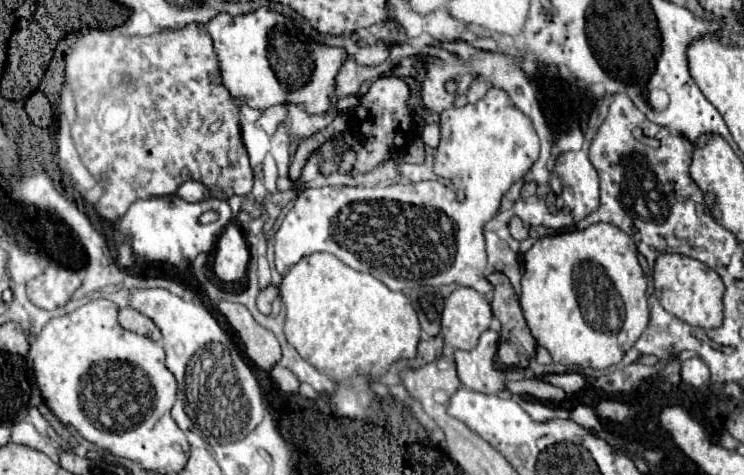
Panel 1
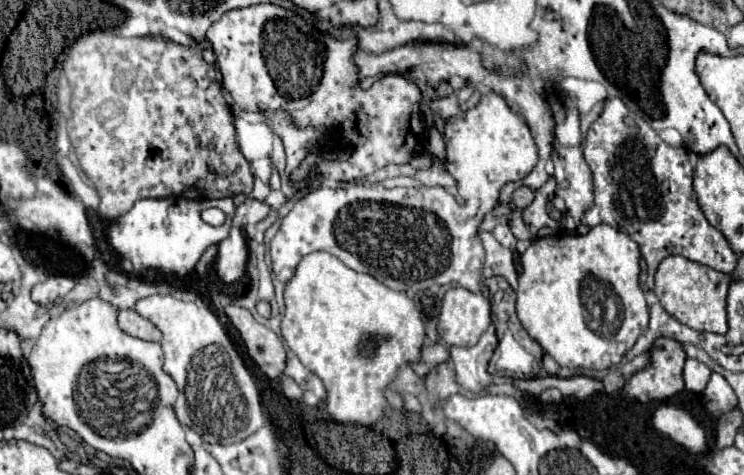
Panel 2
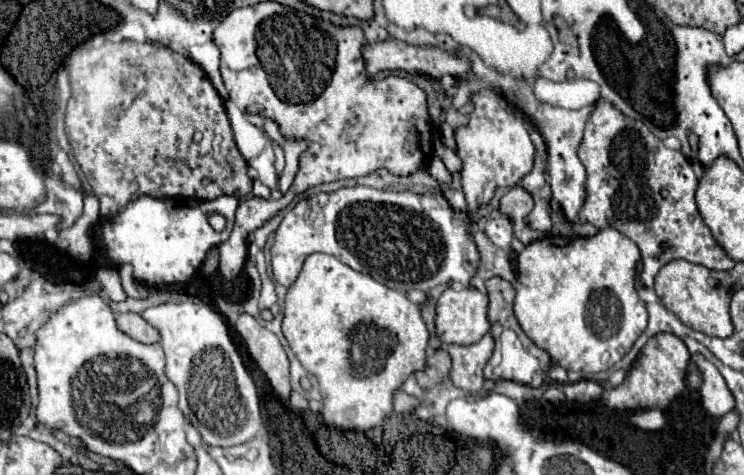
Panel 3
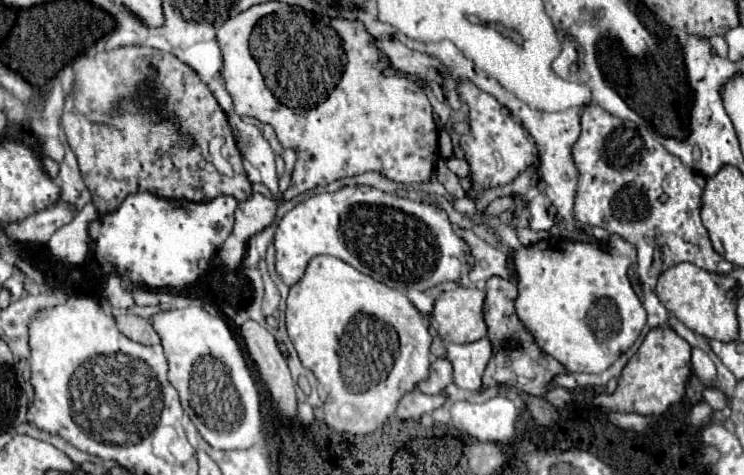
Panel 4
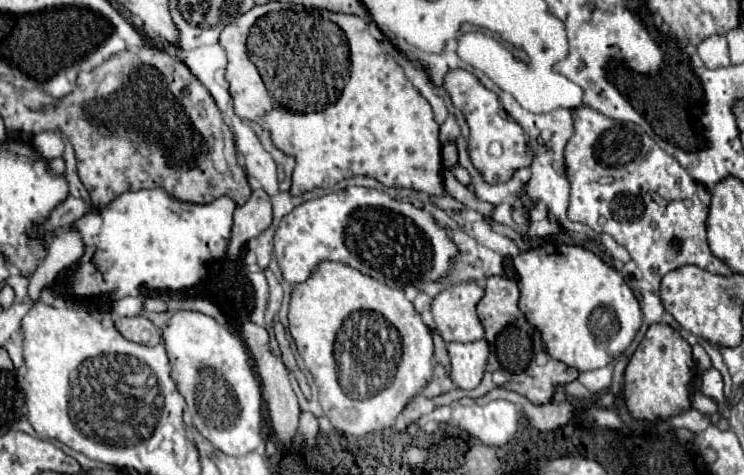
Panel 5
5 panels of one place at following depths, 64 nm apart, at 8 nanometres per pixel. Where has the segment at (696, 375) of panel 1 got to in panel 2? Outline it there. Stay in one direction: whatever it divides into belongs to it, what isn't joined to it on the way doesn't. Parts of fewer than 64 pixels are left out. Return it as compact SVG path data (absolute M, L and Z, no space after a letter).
M688 358L683 368L685 389L696 393L702 392L709 381L710 372L712 370L704 362Z

